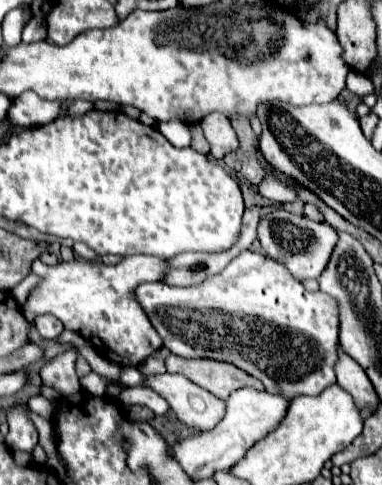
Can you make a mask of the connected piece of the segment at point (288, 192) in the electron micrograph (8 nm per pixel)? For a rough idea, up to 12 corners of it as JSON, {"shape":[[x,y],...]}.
{"shape":[[271,171],[257,185],[271,201],[297,201],[293,183],[282,183]]}

